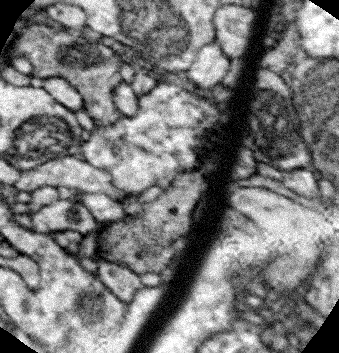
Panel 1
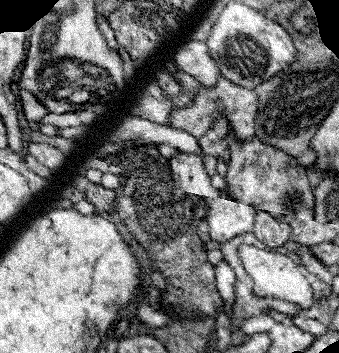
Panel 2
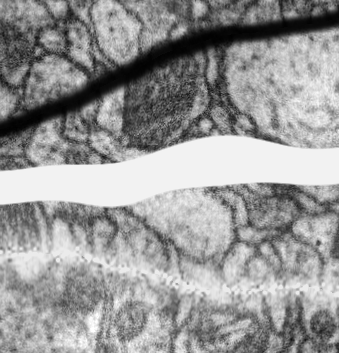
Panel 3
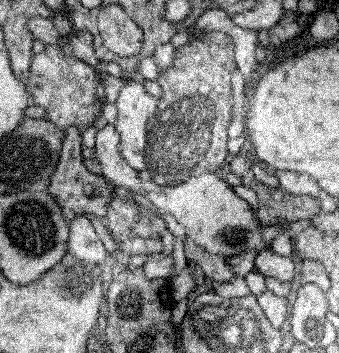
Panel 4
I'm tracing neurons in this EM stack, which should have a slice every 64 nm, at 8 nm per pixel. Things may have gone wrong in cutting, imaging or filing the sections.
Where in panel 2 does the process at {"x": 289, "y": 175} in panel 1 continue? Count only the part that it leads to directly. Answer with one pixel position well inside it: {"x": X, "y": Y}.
{"x": 326, "y": 253}

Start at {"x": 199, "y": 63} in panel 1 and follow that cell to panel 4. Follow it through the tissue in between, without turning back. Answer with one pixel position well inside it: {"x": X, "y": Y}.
{"x": 85, "y": 245}

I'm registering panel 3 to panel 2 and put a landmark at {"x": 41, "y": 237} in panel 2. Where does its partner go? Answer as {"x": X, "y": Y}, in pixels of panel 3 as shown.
{"x": 295, "y": 126}

